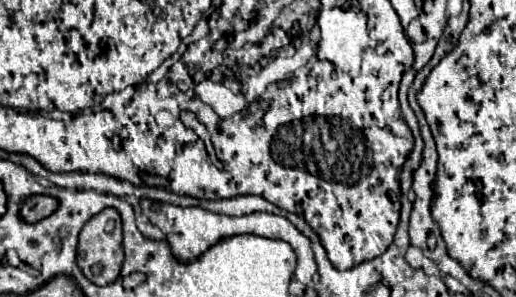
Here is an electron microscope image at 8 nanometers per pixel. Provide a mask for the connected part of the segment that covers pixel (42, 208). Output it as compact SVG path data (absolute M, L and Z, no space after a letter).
M30 196L24 200L22 208L20 208L20 216L24 222L34 224L46 216L50 216L56 210L58 202L50 196Z

